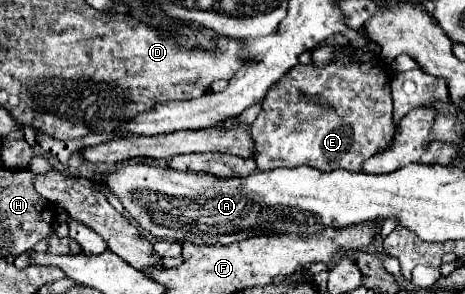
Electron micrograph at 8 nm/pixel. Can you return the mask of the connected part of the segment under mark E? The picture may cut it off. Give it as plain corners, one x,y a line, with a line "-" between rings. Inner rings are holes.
337,54
335,62
317,68
313,64
297,64
291,68
281,82
277,82
263,100
263,112
259,112
257,120
251,124
251,138
255,142
255,154
259,170
273,168
295,168
295,166
311,166
321,172
333,170
349,170
359,172
361,164
373,154
385,150
393,140
393,102
389,90
389,74
379,60
369,60
363,64
351,62
347,56
-
307,96
327,100
331,110
323,110

